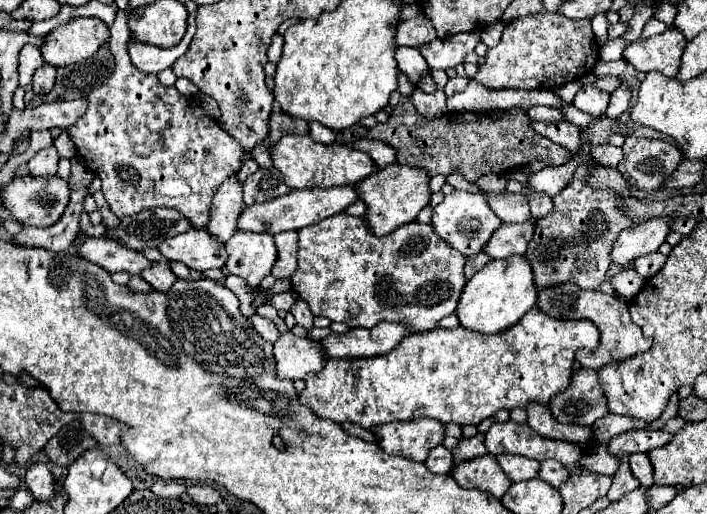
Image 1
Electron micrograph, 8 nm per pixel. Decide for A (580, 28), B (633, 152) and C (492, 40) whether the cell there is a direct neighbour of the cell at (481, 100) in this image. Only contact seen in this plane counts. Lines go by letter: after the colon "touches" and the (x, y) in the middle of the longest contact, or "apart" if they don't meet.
A: touches (509, 88)
B: apart
C: apart

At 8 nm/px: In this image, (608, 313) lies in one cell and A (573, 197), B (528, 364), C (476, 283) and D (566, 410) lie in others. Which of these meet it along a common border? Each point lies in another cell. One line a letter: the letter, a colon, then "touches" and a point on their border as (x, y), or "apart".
A: touches (569, 282)
B: touches (575, 318)
C: touches (537, 296)
D: touches (590, 368)

